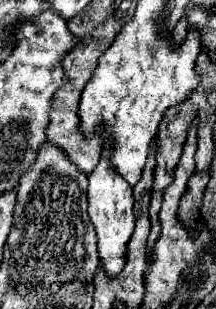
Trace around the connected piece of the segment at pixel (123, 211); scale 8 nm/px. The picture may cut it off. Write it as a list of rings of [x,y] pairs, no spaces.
[[[105,150],[101,154],[101,160],[97,168],[89,176],[89,218],[97,230],[97,252],[99,252],[99,266],[109,276],[115,278],[123,270],[127,262],[127,242],[135,228],[135,216],[133,216],[133,190],[131,186],[111,168],[109,164],[109,152]]]

